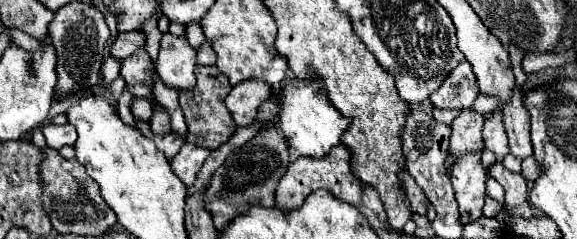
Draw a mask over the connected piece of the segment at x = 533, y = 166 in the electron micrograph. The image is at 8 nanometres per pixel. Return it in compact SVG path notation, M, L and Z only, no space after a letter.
M534 155L532 157L526 157L524 161L522 161L522 171L520 171L520 175L526 179L526 181L536 181L536 177L542 173L542 169L540 169L540 165L538 165L538 161L534 159Z

